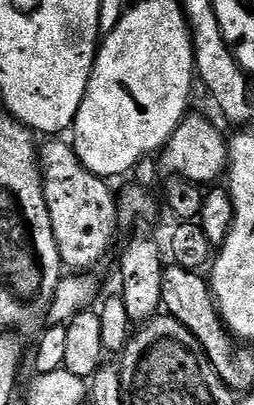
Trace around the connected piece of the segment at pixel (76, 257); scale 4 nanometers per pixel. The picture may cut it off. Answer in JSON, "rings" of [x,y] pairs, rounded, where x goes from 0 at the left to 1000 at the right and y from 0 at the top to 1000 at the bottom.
{"rings":[[[181,346],[157,360],[157,412],[173,494],[205,543],[205,570],[220,612],[232,617],[240,654],[276,672],[323,672],[335,657],[370,657],[417,627],[449,565],[472,541],[472,499],[433,472],[437,452],[378,435],[315,405],[287,358],[272,348]]]}

